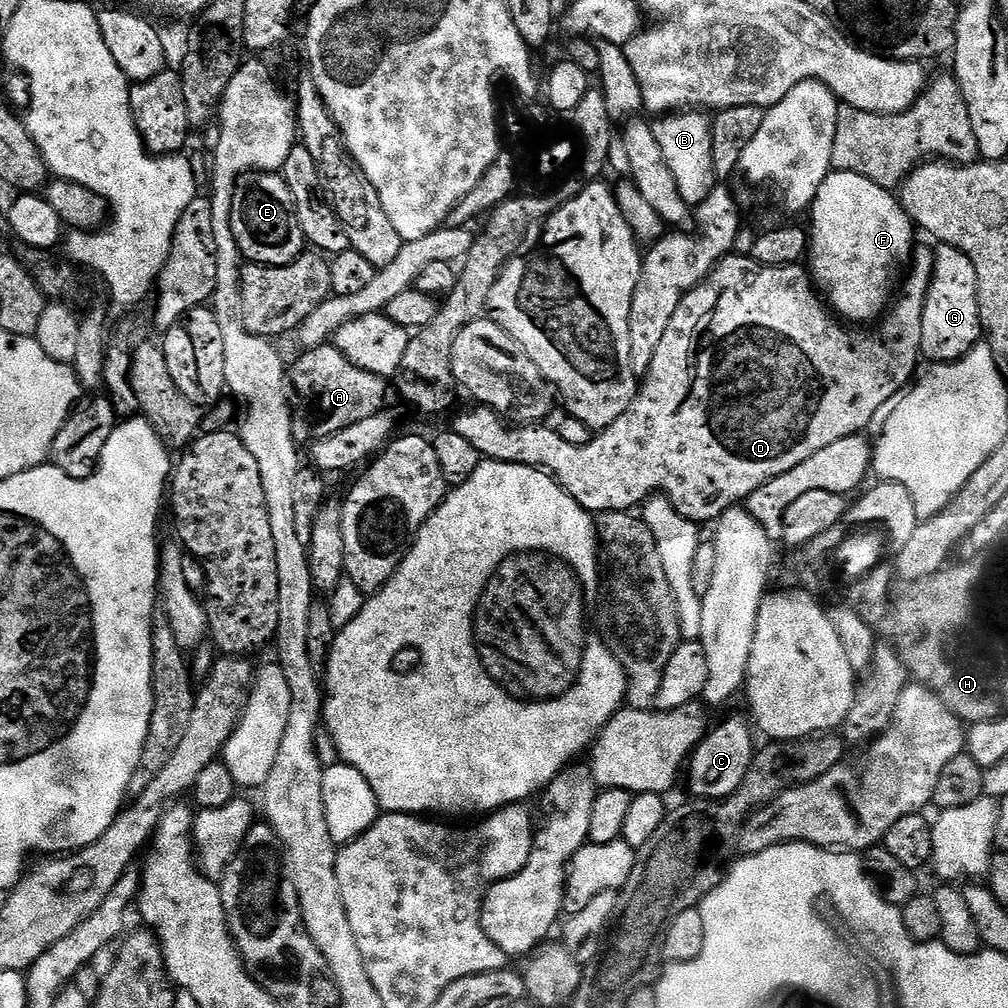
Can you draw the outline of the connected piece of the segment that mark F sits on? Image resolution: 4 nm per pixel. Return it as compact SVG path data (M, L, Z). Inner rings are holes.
M835 170L829 172L828 177L822 182L822 186L818 186L818 194L810 209L810 215L812 215L812 228L810 227L812 268L810 267L810 275L815 287L819 289L823 299L830 305L831 311L845 321L875 321L889 307L894 296L894 289L897 287L906 265L911 261L914 251L914 243L912 244L914 225L908 217L908 213L905 212L903 203L897 197L895 200L892 196L895 195L889 189L870 182L870 178L862 178L862 174L850 174Z

